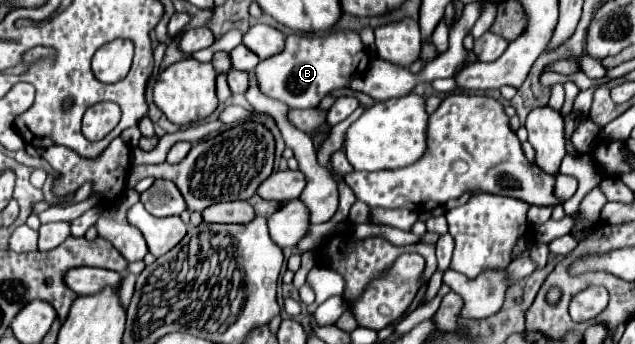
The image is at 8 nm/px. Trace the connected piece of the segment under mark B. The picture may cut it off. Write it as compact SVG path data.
M335 30L322 36L291 34L285 40L283 52L257 64L255 74L263 94L285 102L289 108L315 108L325 94L345 88L351 76L363 74L369 68L369 52L353 30Z

